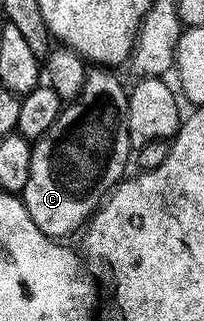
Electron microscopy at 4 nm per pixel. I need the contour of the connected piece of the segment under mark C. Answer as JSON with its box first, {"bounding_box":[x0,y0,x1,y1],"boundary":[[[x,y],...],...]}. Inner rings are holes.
{"bounding_box":[21,68,133,240],"boundary":[[[91,68],[87,71],[87,79],[76,98],[70,99],[62,107],[52,127],[34,140],[31,147],[31,163],[29,164],[29,184],[25,184],[21,195],[25,208],[49,237],[56,240],[66,239],[66,234],[78,231],[87,225],[88,218],[99,209],[104,198],[119,185],[128,173],[127,157],[132,157],[133,147],[129,140],[129,124],[127,123],[128,87],[119,83],[118,73],[107,68]]]}

